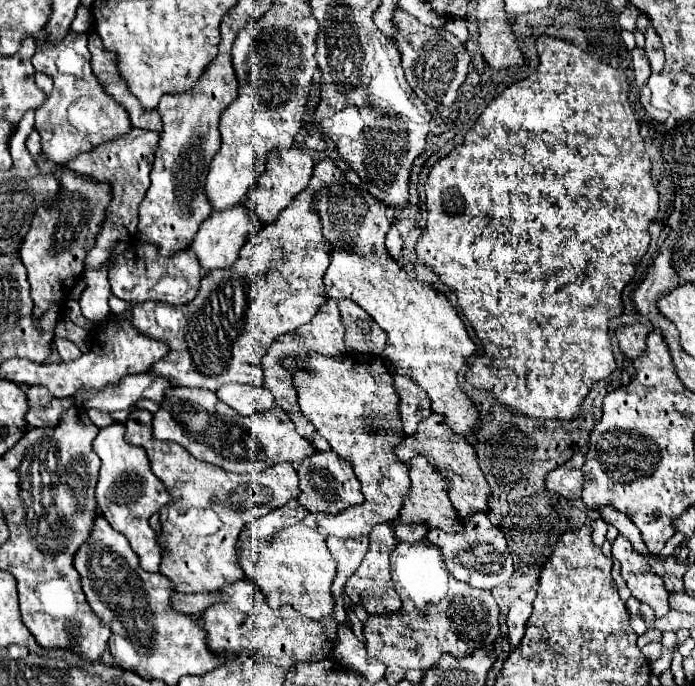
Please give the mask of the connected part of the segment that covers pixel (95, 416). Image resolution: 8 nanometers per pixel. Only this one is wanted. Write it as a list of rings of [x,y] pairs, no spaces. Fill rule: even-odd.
[[[90,410],[88,416],[90,416],[90,420],[92,420],[98,428],[104,428],[104,426],[108,426],[108,424],[114,422],[108,412],[100,412],[100,410]]]

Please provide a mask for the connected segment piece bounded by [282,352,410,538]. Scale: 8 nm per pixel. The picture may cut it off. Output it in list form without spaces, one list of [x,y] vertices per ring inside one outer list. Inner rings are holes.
[[[312,352],[304,366],[298,366],[294,358],[286,358],[282,366],[294,376],[294,388],[298,392],[298,406],[302,414],[316,426],[340,458],[352,462],[360,482],[370,484],[370,488],[362,490],[364,502],[360,506],[349,507],[334,516],[322,512],[308,514],[304,524],[318,530],[324,538],[354,538],[368,536],[376,524],[396,520],[404,494],[410,490],[410,480],[408,466],[394,454],[394,446],[404,438],[398,432],[388,430],[402,428],[402,424],[398,414],[398,392],[384,360],[374,354],[358,352],[350,352],[340,358]]]

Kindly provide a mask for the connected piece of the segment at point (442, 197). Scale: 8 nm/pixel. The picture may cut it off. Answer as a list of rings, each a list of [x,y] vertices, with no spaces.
[[[542,36],[536,42],[536,50],[542,60],[538,70],[518,84],[502,90],[470,128],[464,144],[454,148],[448,156],[440,158],[432,166],[426,180],[428,220],[424,234],[416,244],[416,252],[418,258],[456,294],[462,316],[470,322],[476,336],[484,344],[485,354],[474,360],[466,380],[476,388],[494,392],[496,398],[512,412],[544,420],[572,420],[578,416],[580,404],[586,398],[590,386],[602,378],[608,378],[616,368],[608,338],[608,322],[610,318],[622,314],[622,290],[632,280],[636,270],[636,258],[630,256],[630,250],[648,250],[648,224],[658,212],[658,190],[650,180],[650,158],[644,150],[636,114],[628,102],[626,74],[624,77],[624,72],[622,75],[620,70],[610,68],[606,62],[594,60],[572,42],[552,36]]]

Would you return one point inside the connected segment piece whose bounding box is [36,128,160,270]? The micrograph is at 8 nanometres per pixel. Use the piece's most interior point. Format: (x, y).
(124, 161)

